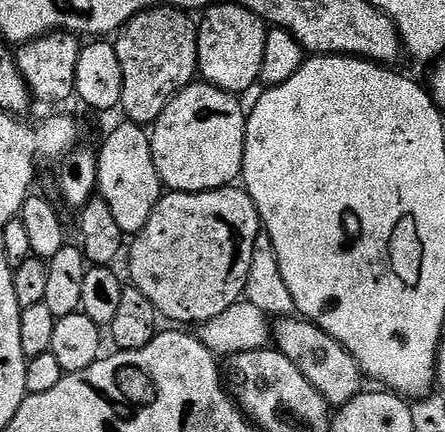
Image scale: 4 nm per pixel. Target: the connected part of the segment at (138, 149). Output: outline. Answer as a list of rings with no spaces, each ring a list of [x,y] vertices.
[[[121,123],[107,134],[102,149],[99,147],[96,152],[97,195],[108,202],[108,210],[112,210],[116,226],[120,226],[124,234],[136,234],[146,225],[152,210],[158,205],[158,199],[164,194],[164,185],[152,158],[149,131],[141,124]]]

